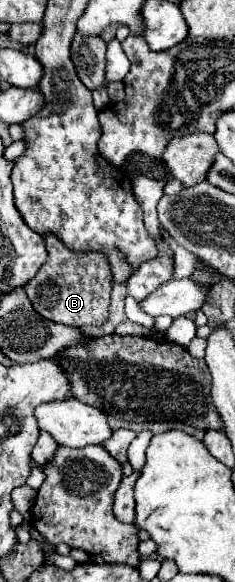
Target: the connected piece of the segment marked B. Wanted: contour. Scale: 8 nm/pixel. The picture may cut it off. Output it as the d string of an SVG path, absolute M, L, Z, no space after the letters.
M48 234L44 240L48 250L48 262L24 286L34 310L46 320L76 328L104 324L108 320L110 290L112 290L112 272L108 260L104 260L104 254L96 252L88 252L82 256L74 254L52 234Z

